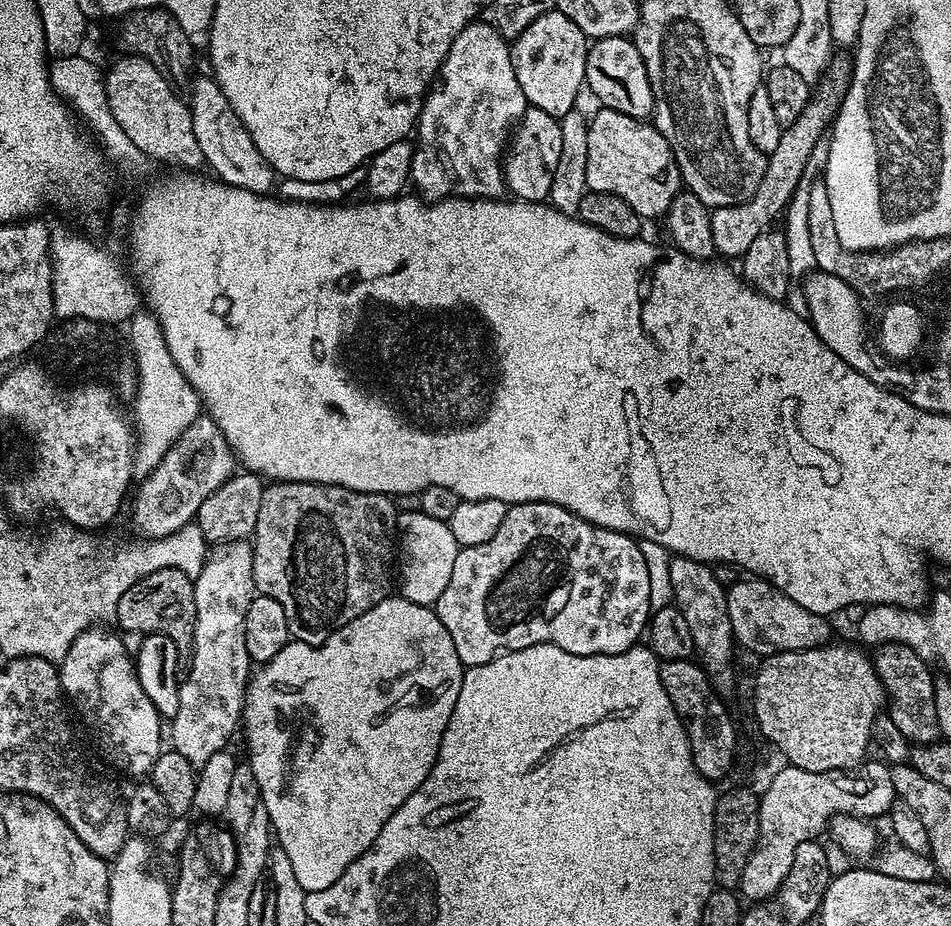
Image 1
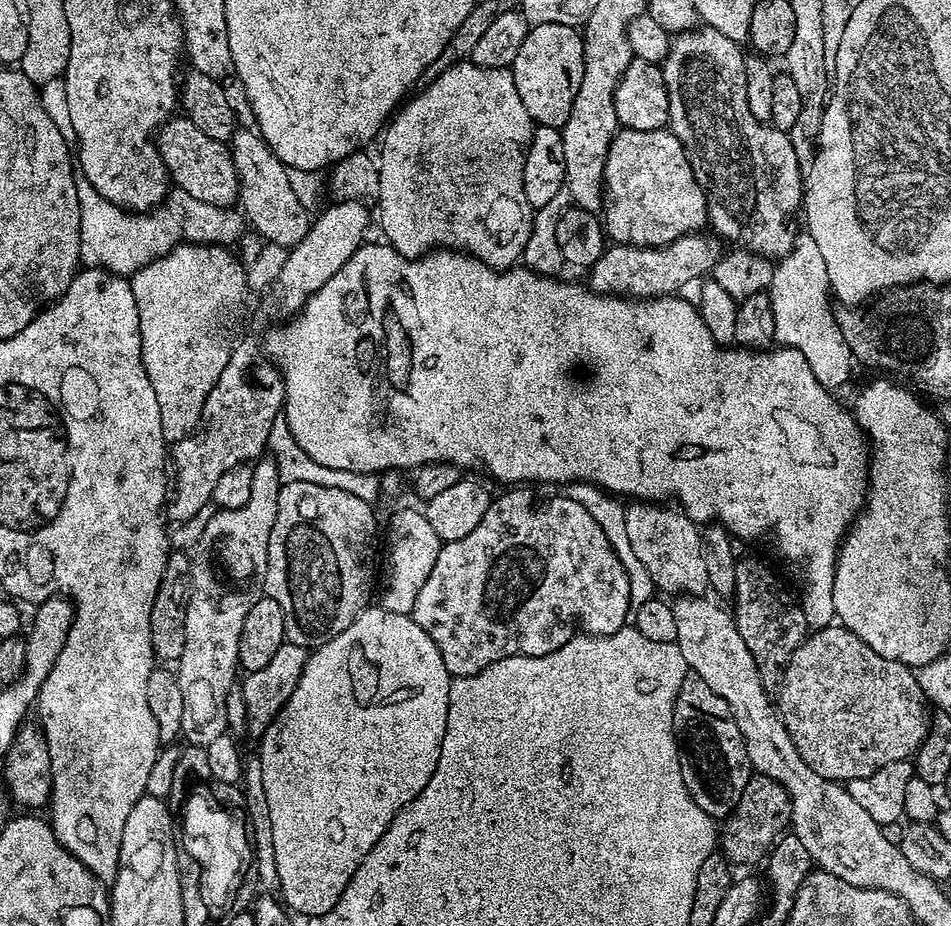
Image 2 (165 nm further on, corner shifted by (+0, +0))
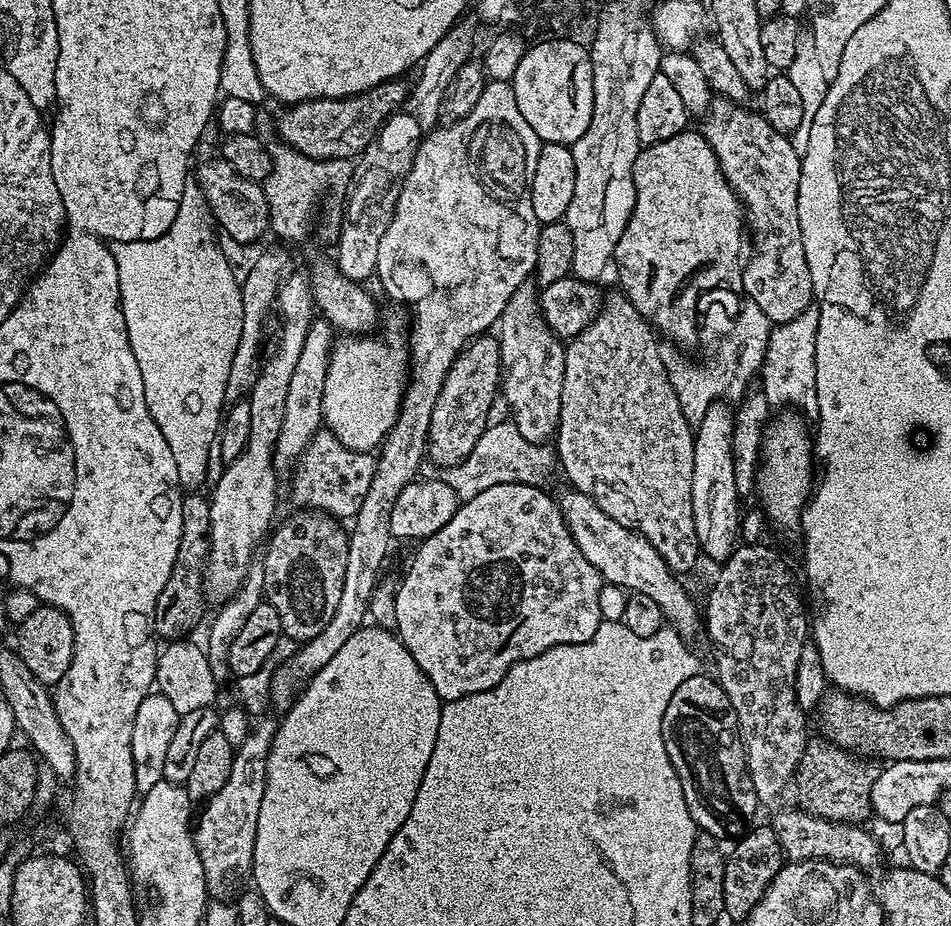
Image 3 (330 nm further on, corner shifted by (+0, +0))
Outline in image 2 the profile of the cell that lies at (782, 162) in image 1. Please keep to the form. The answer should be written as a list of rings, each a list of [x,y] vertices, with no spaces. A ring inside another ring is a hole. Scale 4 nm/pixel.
[[[707,231],[690,232],[662,248],[640,248],[636,244],[613,243],[612,248],[593,264],[589,287],[601,295],[625,298],[655,298],[671,296],[681,291],[683,284],[707,277],[722,257],[721,237]]]

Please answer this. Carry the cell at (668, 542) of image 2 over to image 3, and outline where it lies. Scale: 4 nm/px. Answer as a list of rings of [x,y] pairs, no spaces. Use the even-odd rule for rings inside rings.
[[[615,290],[603,297],[600,311],[594,317],[593,321],[590,322],[588,326],[577,336],[569,339],[566,344],[565,350],[565,376],[562,378],[562,394],[561,394],[561,410],[560,410],[560,422],[559,429],[554,436],[554,451],[558,457],[559,467],[562,469],[564,467],[564,476],[569,480],[568,484],[571,485],[573,489],[582,491],[584,494],[589,495],[590,498],[594,500],[610,516],[614,518],[614,522],[622,522],[622,526],[631,528],[633,532],[641,532],[646,539],[652,543],[654,550],[658,550],[658,554],[663,558],[667,564],[670,565],[673,572],[677,574],[685,574],[696,564],[696,559],[701,559],[702,553],[700,544],[698,542],[698,536],[695,534],[694,528],[694,513],[691,509],[691,482],[693,481],[693,471],[694,471],[694,448],[695,448],[695,435],[693,425],[690,424],[686,417],[683,416],[682,406],[679,405],[678,395],[674,392],[674,387],[670,384],[670,379],[667,378],[666,374],[666,356],[665,353],[660,353],[660,344],[656,341],[656,336],[652,333],[652,328],[648,323],[650,323],[649,317],[641,314],[638,309],[635,308],[632,304],[628,303],[628,297],[624,295],[623,291]]]

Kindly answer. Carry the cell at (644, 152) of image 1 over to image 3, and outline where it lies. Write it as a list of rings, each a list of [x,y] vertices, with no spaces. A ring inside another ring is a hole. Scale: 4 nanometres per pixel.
[[[685,130],[657,144],[641,147],[634,162],[632,177],[636,201],[630,222],[618,238],[614,257],[615,267],[620,267],[620,284],[628,303],[646,317],[652,312],[663,313],[670,306],[676,284],[687,276],[692,264],[714,259],[726,259],[734,251],[741,251],[740,231],[746,228],[746,213],[735,190],[726,182],[718,158],[706,142],[703,131]]]

